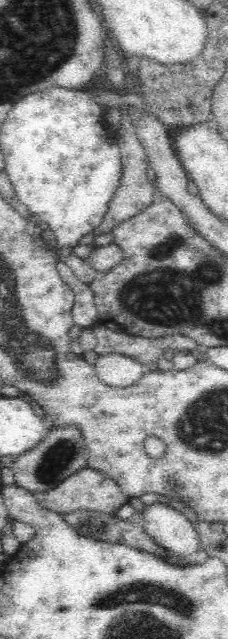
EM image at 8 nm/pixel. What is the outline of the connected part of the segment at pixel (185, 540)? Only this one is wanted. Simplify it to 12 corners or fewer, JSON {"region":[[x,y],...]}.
{"region":[[150,504],[142,526],[160,546],[180,556],[200,552],[184,514]]}

